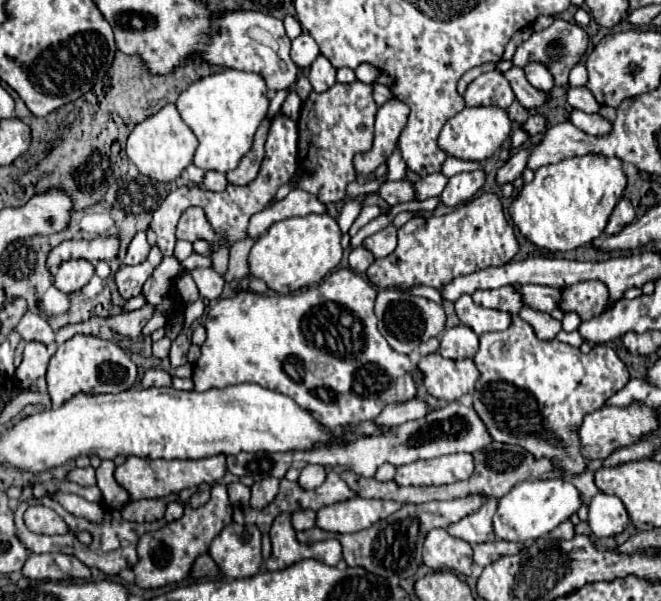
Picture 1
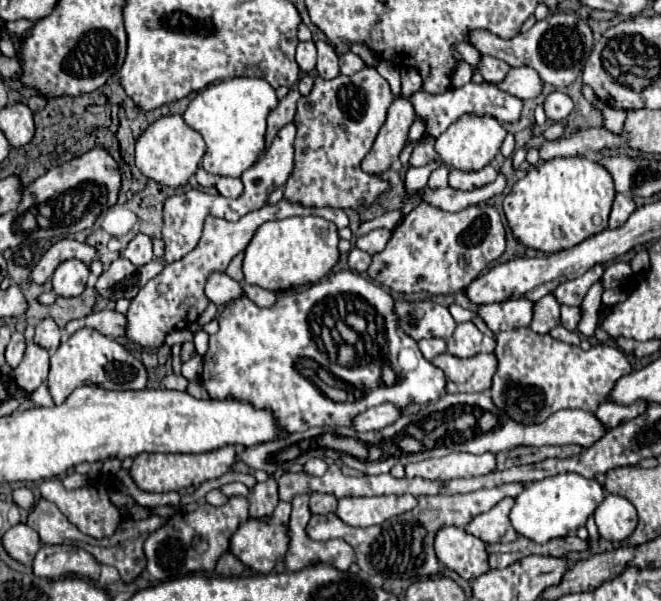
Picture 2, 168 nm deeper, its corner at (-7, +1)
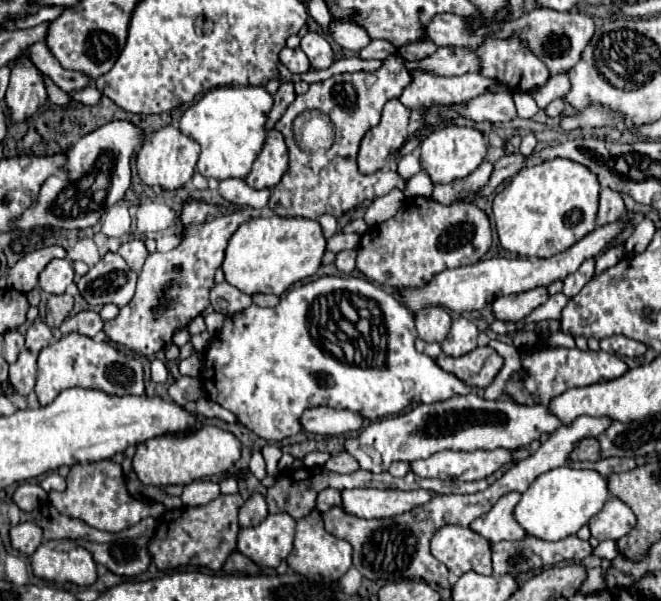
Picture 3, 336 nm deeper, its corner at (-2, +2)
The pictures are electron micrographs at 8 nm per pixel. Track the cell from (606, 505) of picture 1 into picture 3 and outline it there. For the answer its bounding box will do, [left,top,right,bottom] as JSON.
[589,497,635,541]

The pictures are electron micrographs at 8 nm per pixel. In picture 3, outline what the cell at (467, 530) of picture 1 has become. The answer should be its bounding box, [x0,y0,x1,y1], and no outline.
[471,493,527,543]

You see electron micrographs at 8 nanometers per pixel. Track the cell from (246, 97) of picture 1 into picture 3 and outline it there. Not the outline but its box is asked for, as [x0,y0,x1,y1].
[181,87,273,181]

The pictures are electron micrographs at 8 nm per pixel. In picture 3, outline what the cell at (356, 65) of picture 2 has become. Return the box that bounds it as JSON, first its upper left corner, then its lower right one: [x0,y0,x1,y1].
[359,39,397,59]

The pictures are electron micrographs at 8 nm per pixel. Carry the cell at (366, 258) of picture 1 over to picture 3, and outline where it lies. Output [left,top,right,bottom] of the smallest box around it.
[335,251,357,273]

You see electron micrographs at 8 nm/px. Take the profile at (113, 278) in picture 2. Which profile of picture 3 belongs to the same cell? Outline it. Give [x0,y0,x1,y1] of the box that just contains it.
[77,253,137,307]

